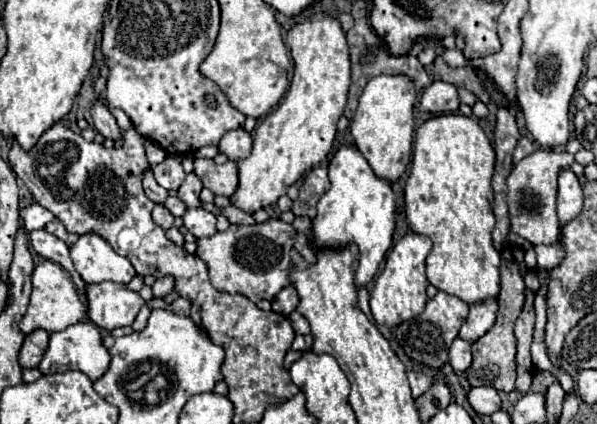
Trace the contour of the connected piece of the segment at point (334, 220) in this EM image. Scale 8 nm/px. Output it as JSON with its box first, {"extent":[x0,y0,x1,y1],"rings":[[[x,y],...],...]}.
{"extent":[313,146,395,286],"rings":[[[341,146],[329,160],[327,170],[331,186],[317,202],[317,216],[313,218],[313,240],[315,246],[321,248],[343,248],[355,242],[361,252],[355,284],[365,286],[375,276],[377,266],[391,246],[395,228],[395,194],[391,182],[377,176],[355,146]]]}

